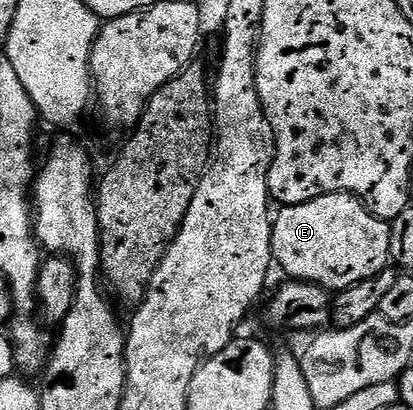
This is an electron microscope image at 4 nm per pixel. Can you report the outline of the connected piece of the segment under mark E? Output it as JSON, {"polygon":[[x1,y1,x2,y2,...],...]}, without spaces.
{"polygon":[[336,192,302,204,286,204,273,221,273,258,286,277,340,290,377,276,390,263,389,224,372,216,360,199]]}

